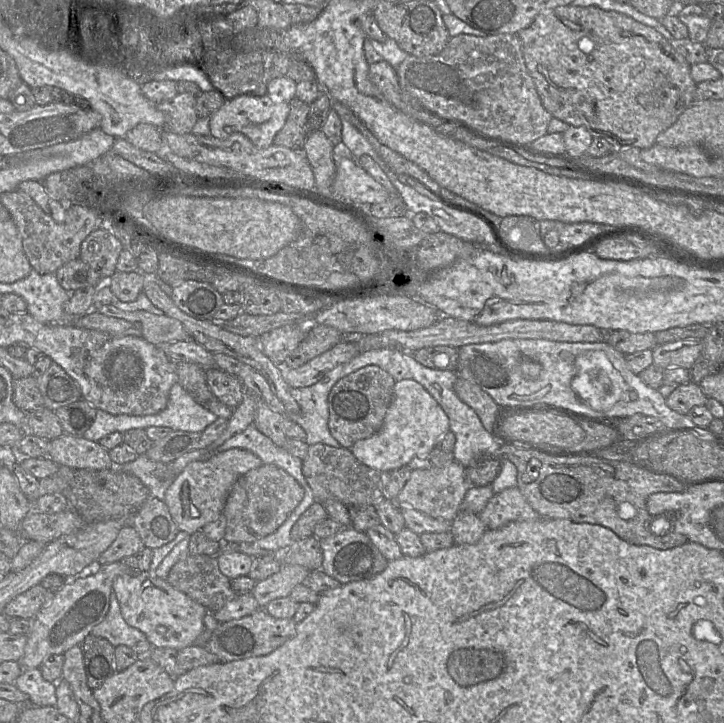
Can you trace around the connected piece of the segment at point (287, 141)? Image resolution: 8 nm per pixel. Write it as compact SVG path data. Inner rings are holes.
M297 97L288 103L290 112L284 126L274 137L273 144L293 150L302 150L308 136L309 105Z

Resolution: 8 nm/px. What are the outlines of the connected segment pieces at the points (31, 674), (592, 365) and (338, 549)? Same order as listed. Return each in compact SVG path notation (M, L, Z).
M39 668L24 669L15 685L27 694L29 702L37 707L57 704L55 683L45 680Z
M587 351L575 360L576 374L571 388L595 411L611 409L628 391L629 382L602 352Z
M343 528L335 535L319 539L319 543L323 553L321 570L341 584L371 578L382 572L389 562L365 532L354 528Z

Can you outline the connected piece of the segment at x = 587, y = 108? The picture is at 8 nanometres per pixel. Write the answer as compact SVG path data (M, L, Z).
M558 6L540 13L532 24L519 31L525 65L532 76L543 107L554 117L570 126L584 126L593 137L606 138L616 148L647 149L653 146L658 135L671 127L678 117L695 102L697 83L690 74L691 65L654 28L616 11L603 10L597 6Z

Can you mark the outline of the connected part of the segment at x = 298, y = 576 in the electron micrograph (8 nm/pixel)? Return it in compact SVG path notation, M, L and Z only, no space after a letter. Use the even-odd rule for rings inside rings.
M283 564L277 573L256 582L251 594L259 607L264 608L274 599L289 596L293 588L302 584L310 572L300 565Z

